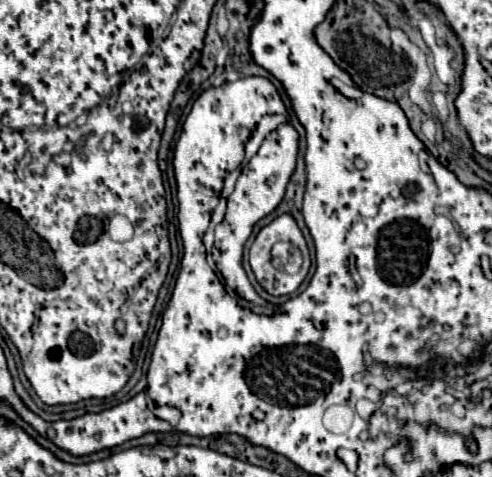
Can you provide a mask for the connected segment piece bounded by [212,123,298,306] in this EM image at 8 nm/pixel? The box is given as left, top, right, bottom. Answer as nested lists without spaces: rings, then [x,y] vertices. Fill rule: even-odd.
[[[290,123],[278,125],[264,139],[262,147],[252,157],[252,161],[242,169],[242,175],[238,177],[234,193],[228,197],[228,211],[222,223],[215,229],[212,255],[218,265],[218,271],[222,274],[225,286],[233,289],[238,297],[255,305],[266,306],[268,303],[257,294],[242,267],[242,249],[246,239],[252,233],[254,223],[270,215],[282,201],[286,183],[290,181],[290,175],[294,173],[294,167],[296,167],[296,155],[298,155],[298,131]]]

